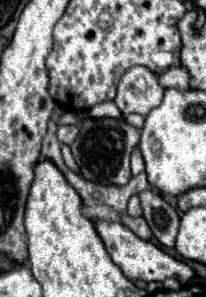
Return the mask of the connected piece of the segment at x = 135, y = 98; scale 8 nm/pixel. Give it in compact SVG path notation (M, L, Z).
M145 66L129 68L117 86L115 104L123 116L137 112L149 114L163 100L163 86L159 86L157 76Z

